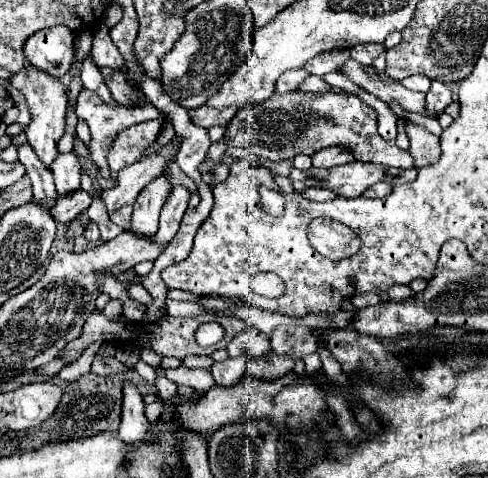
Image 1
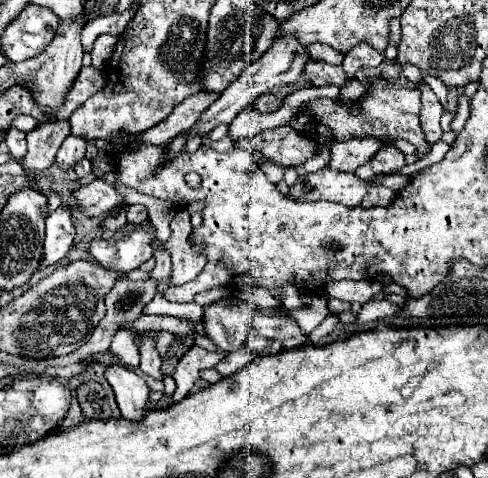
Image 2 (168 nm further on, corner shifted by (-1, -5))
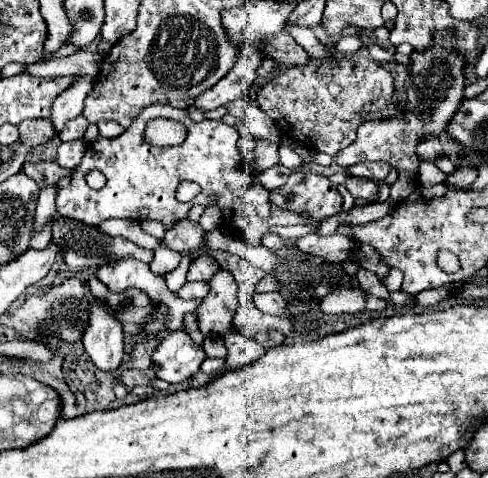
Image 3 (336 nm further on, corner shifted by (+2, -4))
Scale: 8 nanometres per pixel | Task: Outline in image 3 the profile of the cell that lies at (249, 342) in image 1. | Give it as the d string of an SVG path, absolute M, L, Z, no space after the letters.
M219 269L209 279L211 291L203 299L199 313L199 329L203 335L217 335L221 337L227 329L233 327L233 317L239 307L237 299L237 281L233 273Z

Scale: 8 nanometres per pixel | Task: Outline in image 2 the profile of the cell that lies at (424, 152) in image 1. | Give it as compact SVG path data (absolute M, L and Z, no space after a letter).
M376 80L374 86L370 88L370 92L366 92L360 100L356 100L356 104L360 104L360 116L352 116L348 112L352 102L336 104L336 100L332 100L332 98L312 100L312 102L304 104L304 110L308 114L312 114L318 122L330 126L336 140L350 140L350 138L364 138L364 136L374 136L380 140L404 138L416 146L420 156L430 154L432 144L426 140L426 136L420 128L420 122L418 122L418 114L420 114L420 90L418 88L412 88L412 90L410 88L394 88L386 80Z

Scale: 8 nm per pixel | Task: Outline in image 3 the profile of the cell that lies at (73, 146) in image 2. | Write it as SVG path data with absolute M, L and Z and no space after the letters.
M79 115L77 119L69 119L69 121L63 125L63 129L61 129L61 133L59 133L59 139L61 139L61 141L81 139L83 133L85 133L85 129L87 129L87 125L89 125L89 121L87 121L83 115Z

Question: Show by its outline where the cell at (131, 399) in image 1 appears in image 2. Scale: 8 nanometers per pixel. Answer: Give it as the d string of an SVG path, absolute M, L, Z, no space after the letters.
M114 364L106 368L106 380L114 388L122 418L128 422L144 420L148 412L146 404L148 404L148 394L150 394L150 388L144 382L144 378L124 368L122 364Z

